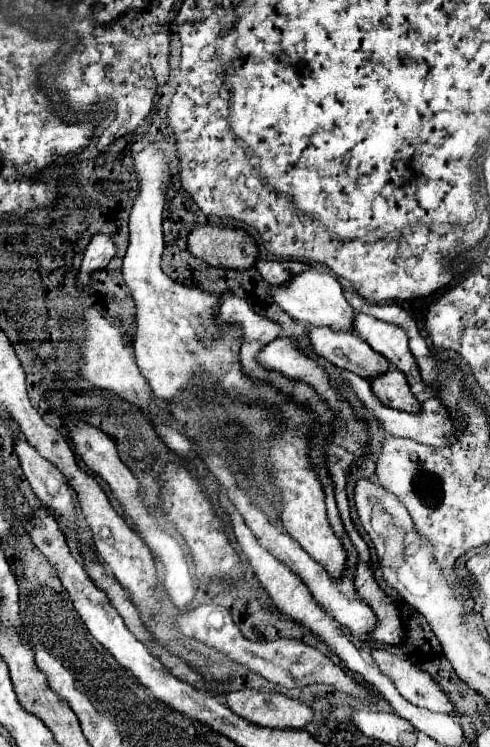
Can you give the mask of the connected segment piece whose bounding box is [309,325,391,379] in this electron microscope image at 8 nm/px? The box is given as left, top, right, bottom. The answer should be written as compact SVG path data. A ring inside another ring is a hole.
M311 325L309 335L317 355L363 379L375 379L391 367L383 355L373 351L369 343L359 339L353 331L333 331Z

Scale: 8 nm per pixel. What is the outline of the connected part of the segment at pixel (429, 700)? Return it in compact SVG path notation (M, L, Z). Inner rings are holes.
M373 649L373 659L377 661L379 669L393 681L397 691L411 701L417 707L429 709L433 713L445 713L445 715L459 715L459 711L453 707L449 695L433 681L433 677L417 669L409 659L401 659L387 649Z

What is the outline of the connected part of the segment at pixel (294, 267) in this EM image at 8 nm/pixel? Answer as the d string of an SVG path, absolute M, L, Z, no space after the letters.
M257 261L257 271L271 285L287 285L295 275L309 269L307 263L289 263L289 261Z

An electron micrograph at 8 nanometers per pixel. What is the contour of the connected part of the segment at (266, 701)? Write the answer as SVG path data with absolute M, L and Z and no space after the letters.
M241 689L227 695L227 707L233 713L261 727L293 727L301 729L313 719L313 709L299 699L277 691Z

